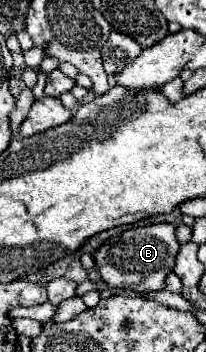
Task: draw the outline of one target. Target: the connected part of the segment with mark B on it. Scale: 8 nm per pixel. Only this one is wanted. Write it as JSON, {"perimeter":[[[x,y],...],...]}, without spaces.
{"perimeter":[[[154,223],[146,227],[126,229],[114,235],[112,239],[108,239],[106,243],[102,243],[94,253],[100,281],[108,289],[120,289],[120,291],[136,291],[136,293],[162,291],[164,279],[174,269],[176,253],[180,249],[180,243],[176,241],[174,231],[176,231],[176,225]]]}

